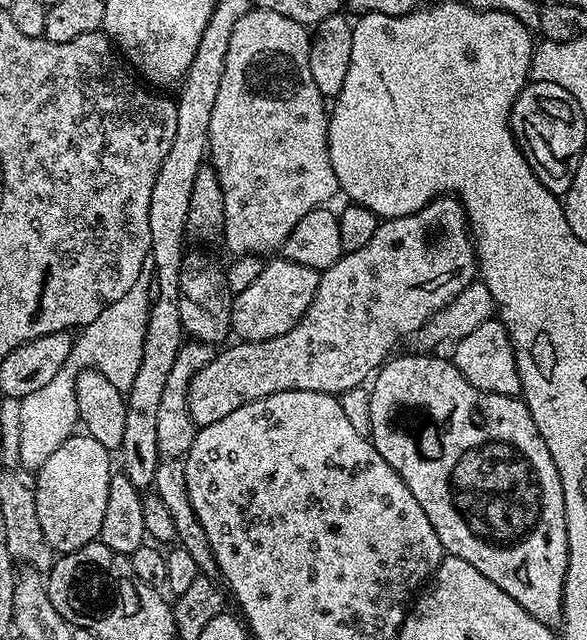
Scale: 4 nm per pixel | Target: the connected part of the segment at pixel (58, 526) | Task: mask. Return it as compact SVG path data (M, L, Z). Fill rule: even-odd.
M74 434L67 438L67 442L63 442L63 446L59 446L59 450L55 450L55 454L51 454L51 458L47 458L47 462L43 462L43 466L36 469L35 491L37 493L37 513L39 514L39 526L43 526L43 538L47 538L47 542L53 547L54 553L64 554L79 550L85 544L94 543L100 537L101 527L103 526L103 513L107 511L107 486L111 475L111 467L109 468L110 449L104 448L100 442L95 442L95 438L91 438L87 434Z

